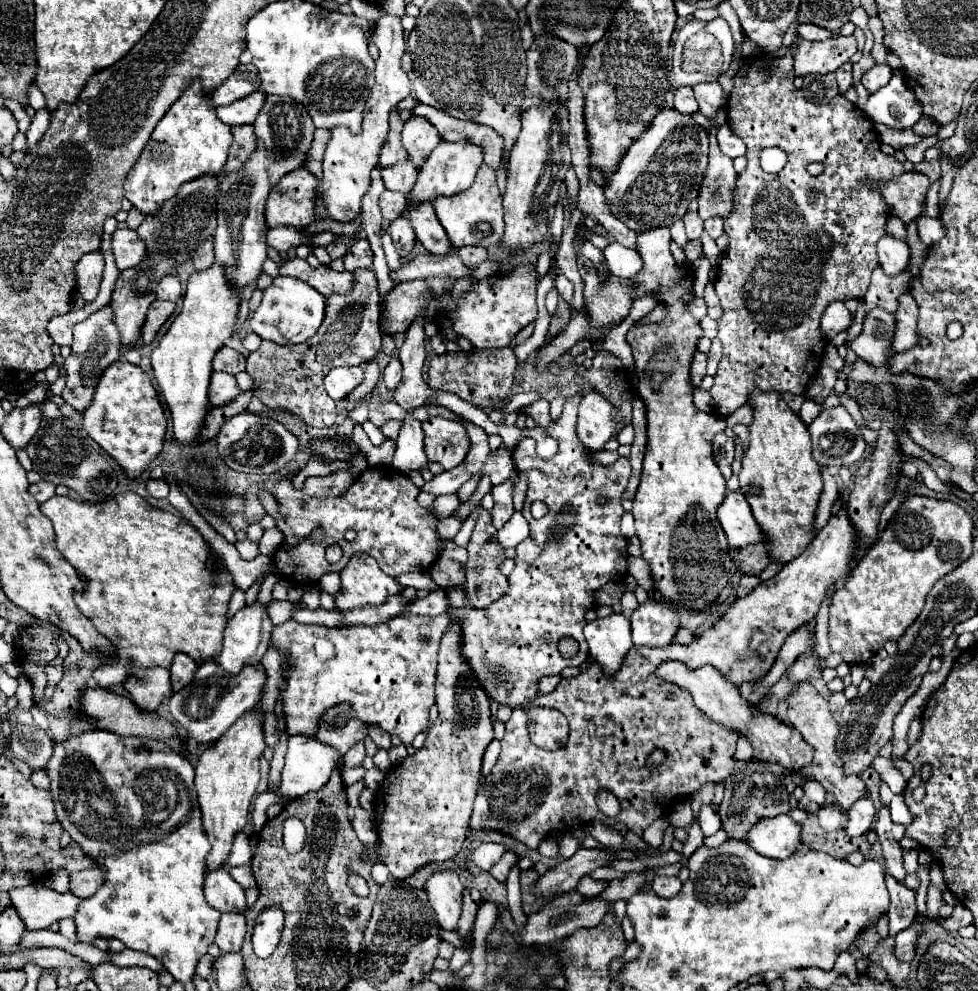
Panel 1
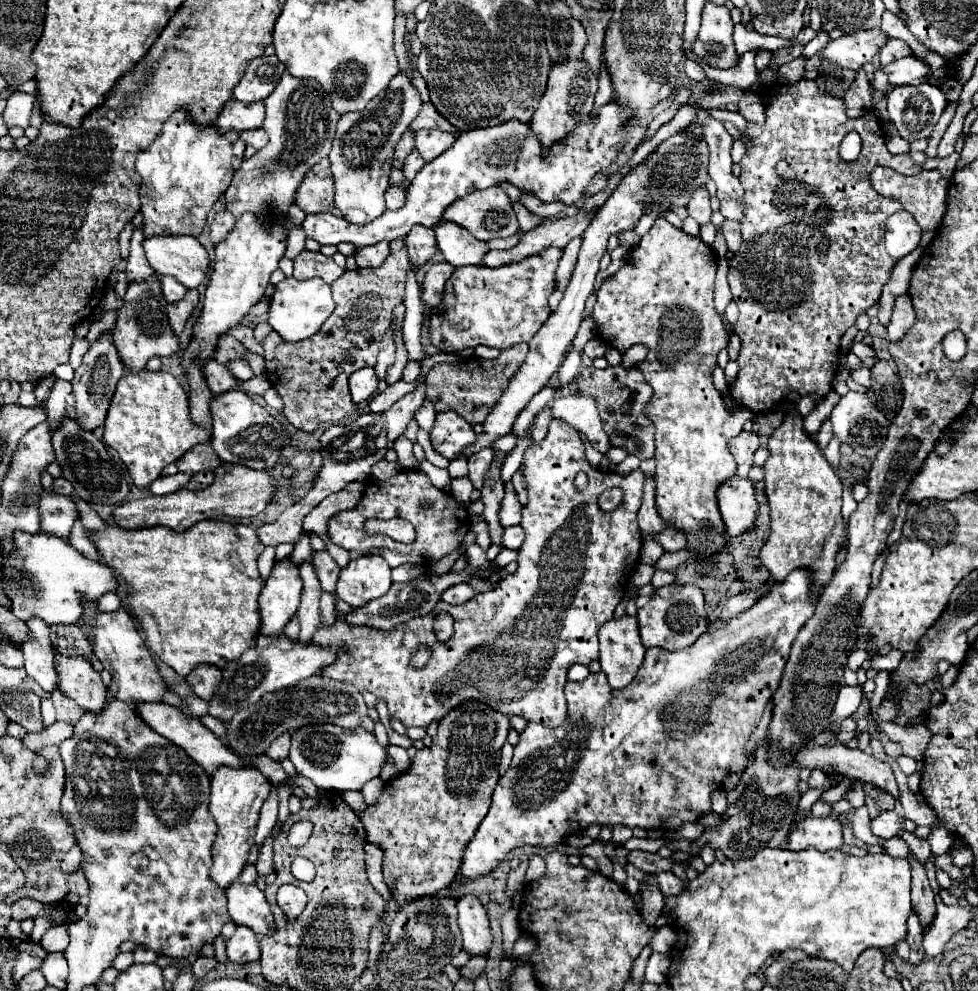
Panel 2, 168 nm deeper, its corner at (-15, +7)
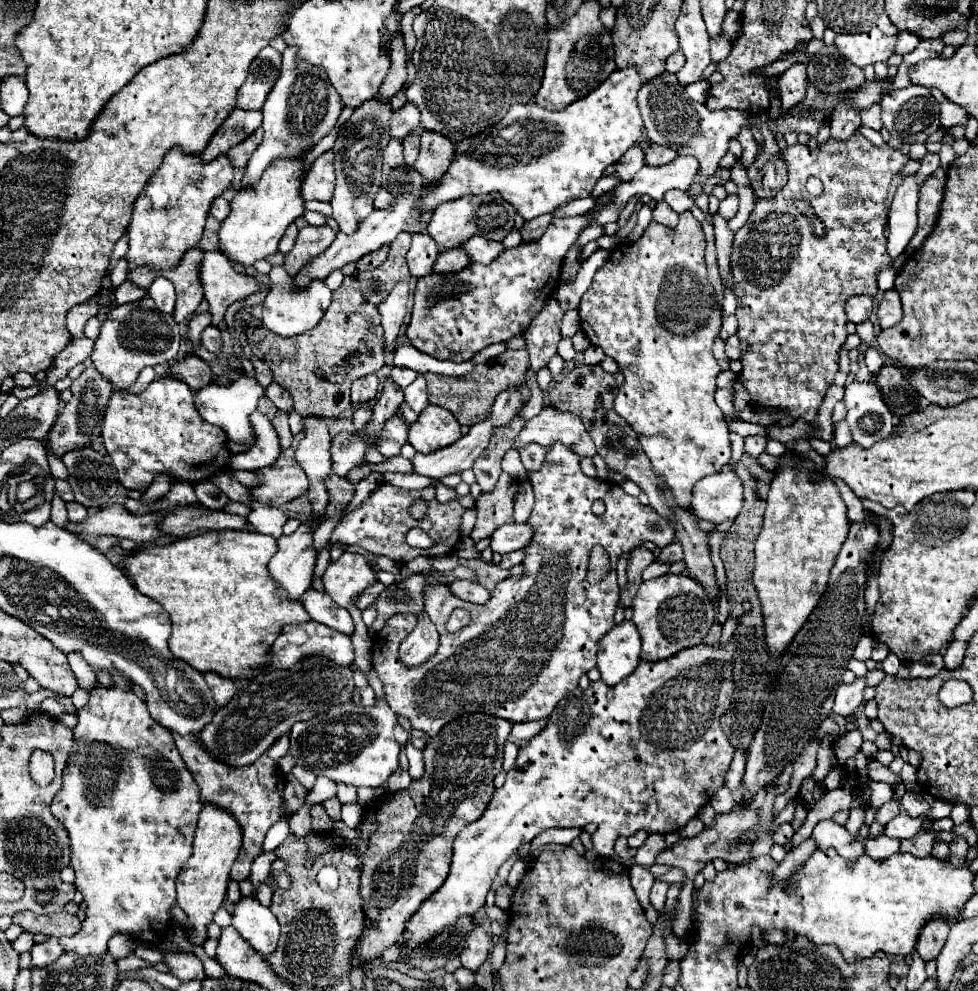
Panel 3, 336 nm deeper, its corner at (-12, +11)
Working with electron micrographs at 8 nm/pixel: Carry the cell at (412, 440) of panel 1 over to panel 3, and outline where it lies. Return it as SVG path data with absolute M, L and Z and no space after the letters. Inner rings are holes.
M418 376L408 388L404 388L404 396L406 396L406 404L420 414L426 406L428 406L428 394L426 394L426 382L424 376Z

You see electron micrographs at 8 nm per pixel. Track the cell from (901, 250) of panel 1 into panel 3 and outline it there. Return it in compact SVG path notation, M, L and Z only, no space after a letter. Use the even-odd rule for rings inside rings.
M926 154L922 166L914 176L908 176L896 190L890 214L888 214L888 254L896 258L904 252L908 242L916 232L916 204L918 204L918 186L926 176L930 176L940 166L938 154Z

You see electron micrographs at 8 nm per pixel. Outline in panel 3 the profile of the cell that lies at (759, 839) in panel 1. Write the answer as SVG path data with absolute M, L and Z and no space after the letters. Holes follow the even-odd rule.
M822 820L814 826L812 838L820 850L834 848L842 858L856 858L864 854L864 846L860 838L852 836L844 826L836 824L834 820Z

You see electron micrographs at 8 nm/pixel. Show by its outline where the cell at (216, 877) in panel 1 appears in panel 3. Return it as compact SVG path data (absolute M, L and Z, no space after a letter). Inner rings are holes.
M254 896L240 898L234 904L232 926L240 932L242 938L250 942L250 946L258 954L268 956L276 950L280 938L280 924L270 908L262 906Z

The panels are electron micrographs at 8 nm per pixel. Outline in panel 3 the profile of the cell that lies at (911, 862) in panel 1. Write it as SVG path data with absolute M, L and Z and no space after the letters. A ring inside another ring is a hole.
M926 828L926 832L920 832L918 836L904 840L900 850L910 852L916 858L926 858L926 856L930 856L930 850L938 838L944 842L950 842L950 840L954 840L954 834L952 832L934 832L934 830Z

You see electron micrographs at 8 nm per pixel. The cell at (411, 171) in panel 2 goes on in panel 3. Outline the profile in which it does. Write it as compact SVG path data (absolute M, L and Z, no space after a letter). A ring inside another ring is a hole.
M412 134L412 136L406 136L406 138L402 140L402 144L404 144L404 160L406 160L406 164L408 164L408 166L412 166L412 164L416 162L416 158L418 158L420 138Z

